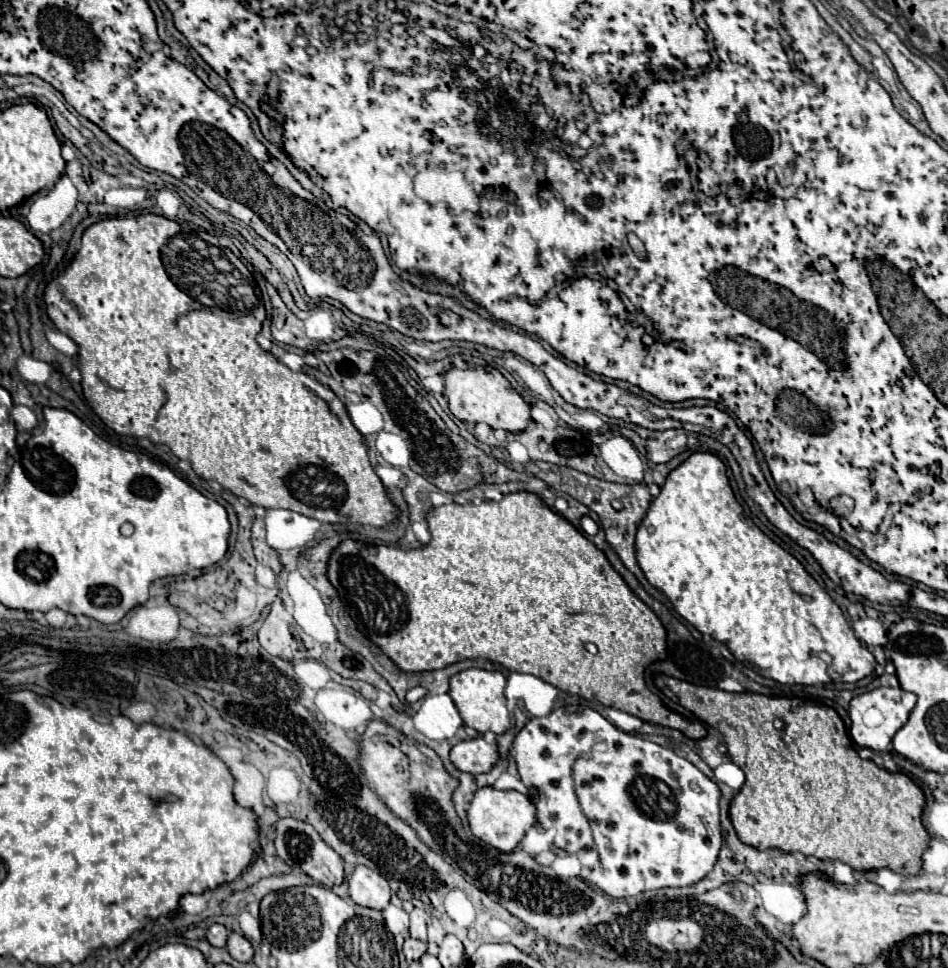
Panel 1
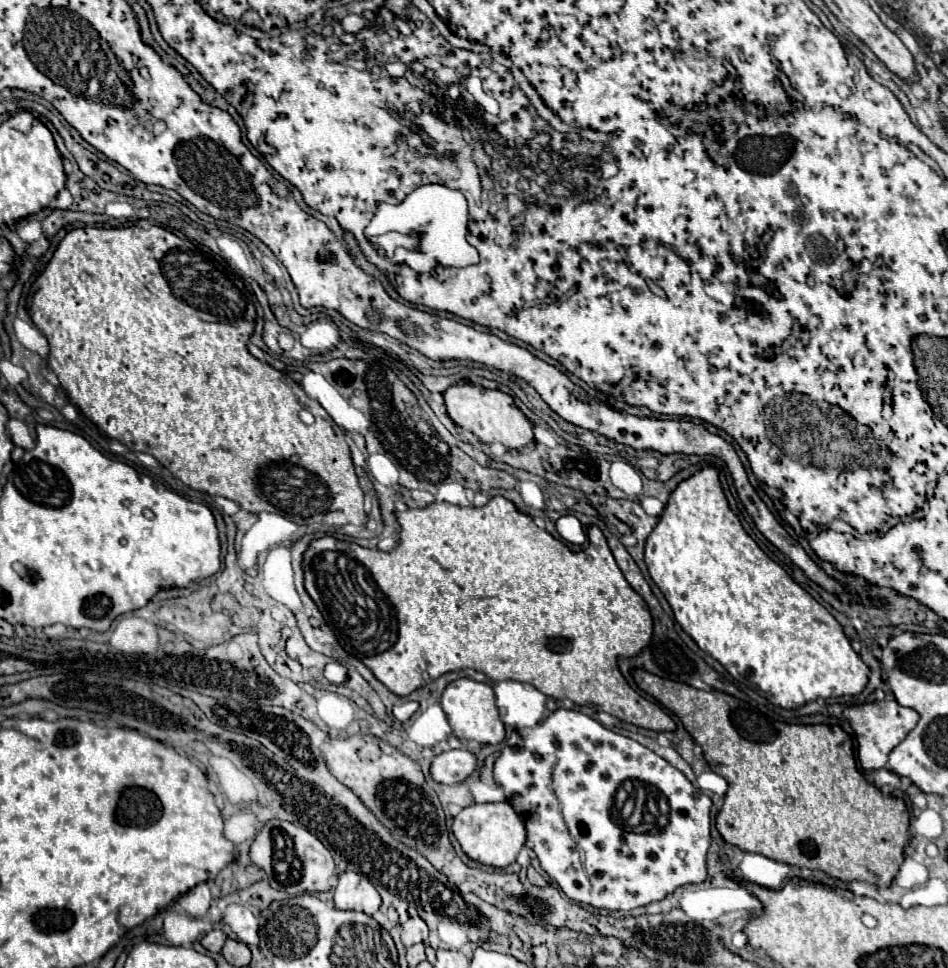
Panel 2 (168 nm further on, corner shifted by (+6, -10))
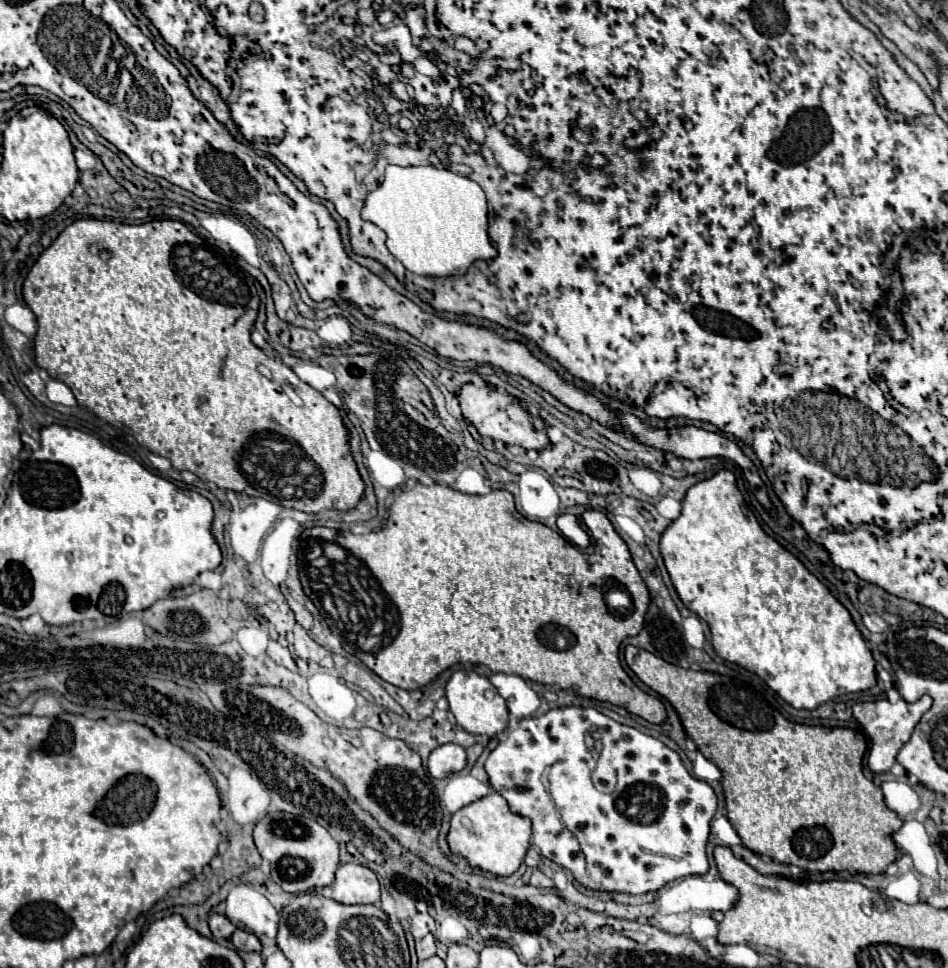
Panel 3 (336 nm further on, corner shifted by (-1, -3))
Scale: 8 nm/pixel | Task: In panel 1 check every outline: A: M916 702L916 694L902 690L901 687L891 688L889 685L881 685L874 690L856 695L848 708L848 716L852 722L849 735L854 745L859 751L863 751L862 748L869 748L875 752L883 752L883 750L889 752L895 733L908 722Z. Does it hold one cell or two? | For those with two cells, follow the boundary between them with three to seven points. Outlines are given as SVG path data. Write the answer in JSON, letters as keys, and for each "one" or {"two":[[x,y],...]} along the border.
{"A":"one"}

